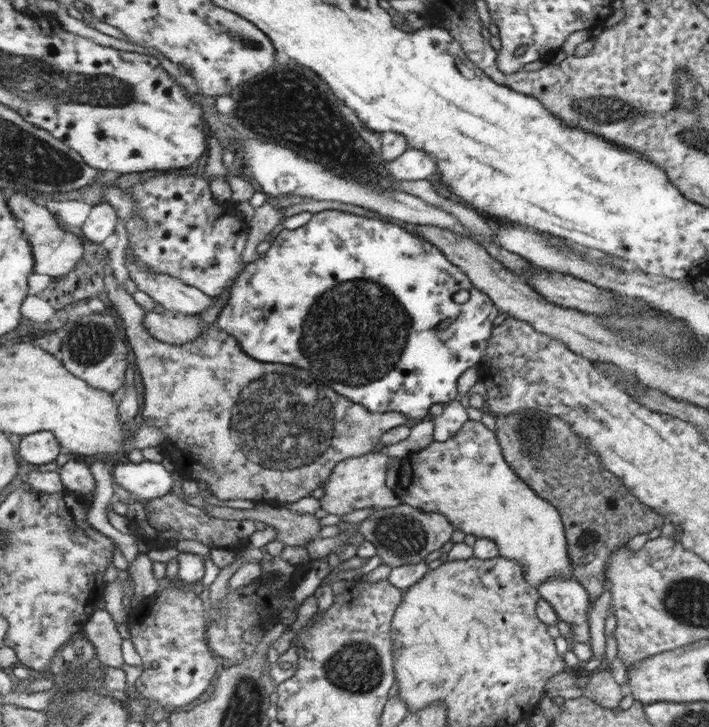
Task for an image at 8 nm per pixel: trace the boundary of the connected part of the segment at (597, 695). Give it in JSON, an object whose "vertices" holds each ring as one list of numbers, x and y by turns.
{"vertices":[[602,666,592,671,585,688,582,689,582,696,602,707,613,709,618,706,624,692,624,689,614,682,608,668]]}

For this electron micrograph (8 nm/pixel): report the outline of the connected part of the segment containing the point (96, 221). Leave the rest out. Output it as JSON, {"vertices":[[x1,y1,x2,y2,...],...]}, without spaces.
{"vertices":[[112,204,95,205,82,226,83,233,93,242,101,244,115,232,117,217,117,211]]}

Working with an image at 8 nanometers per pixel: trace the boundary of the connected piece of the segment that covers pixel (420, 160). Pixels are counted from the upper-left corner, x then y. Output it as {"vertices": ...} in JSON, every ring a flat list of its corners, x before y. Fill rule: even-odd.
{"vertices":[[406,150,397,159,385,161,383,168,397,180,423,180,436,172,435,160,419,150]]}

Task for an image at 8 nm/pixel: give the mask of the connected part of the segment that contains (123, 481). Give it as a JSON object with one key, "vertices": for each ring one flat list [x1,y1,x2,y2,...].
{"vertices":[[141,461,140,463,120,463,113,472,114,486,117,484,139,500,151,502,171,492,173,471,167,470,161,461]]}

